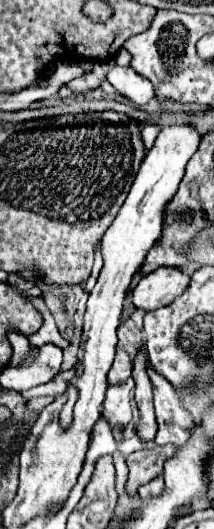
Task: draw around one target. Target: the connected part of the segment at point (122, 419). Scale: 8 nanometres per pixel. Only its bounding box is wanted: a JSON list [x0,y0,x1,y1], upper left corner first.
[103,378,135,426]

